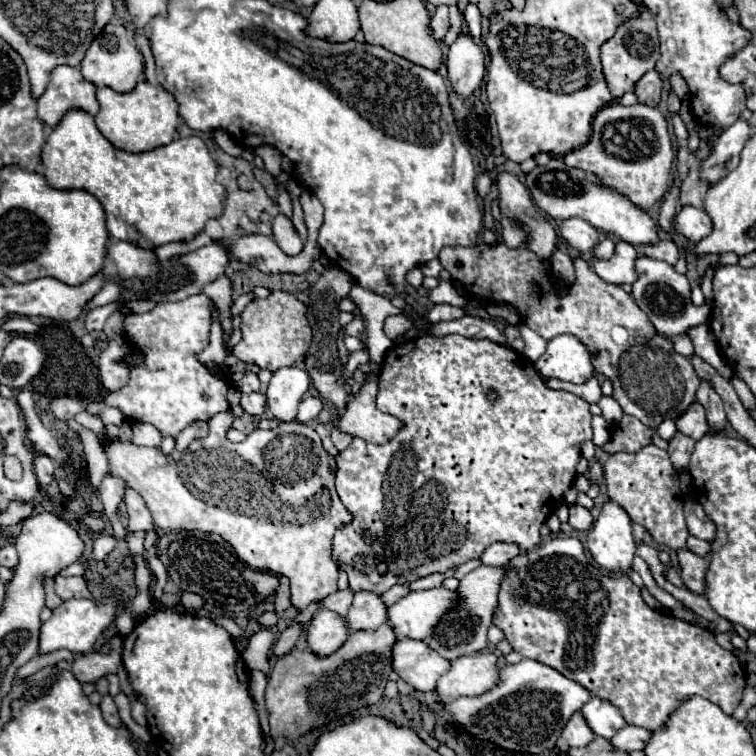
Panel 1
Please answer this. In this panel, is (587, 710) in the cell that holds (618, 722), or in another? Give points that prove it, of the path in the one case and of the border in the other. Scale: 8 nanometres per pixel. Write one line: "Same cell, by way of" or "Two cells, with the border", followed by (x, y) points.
Same cell, by way of (603, 714)

